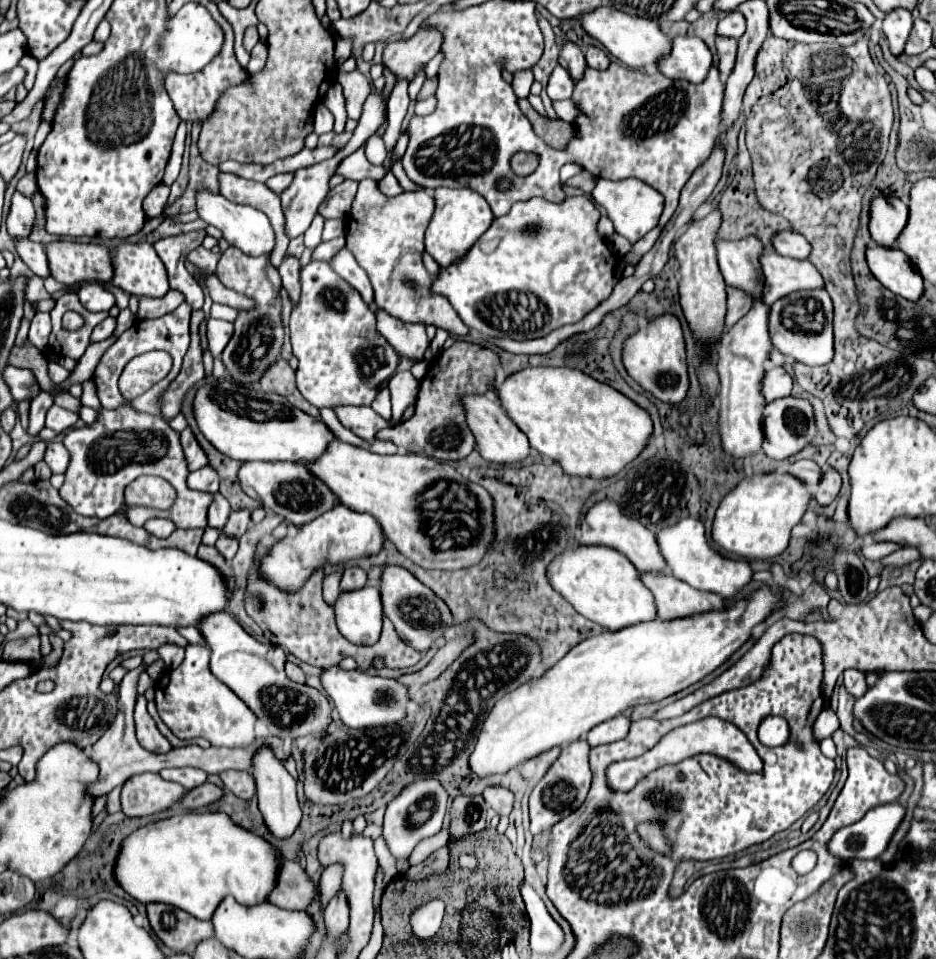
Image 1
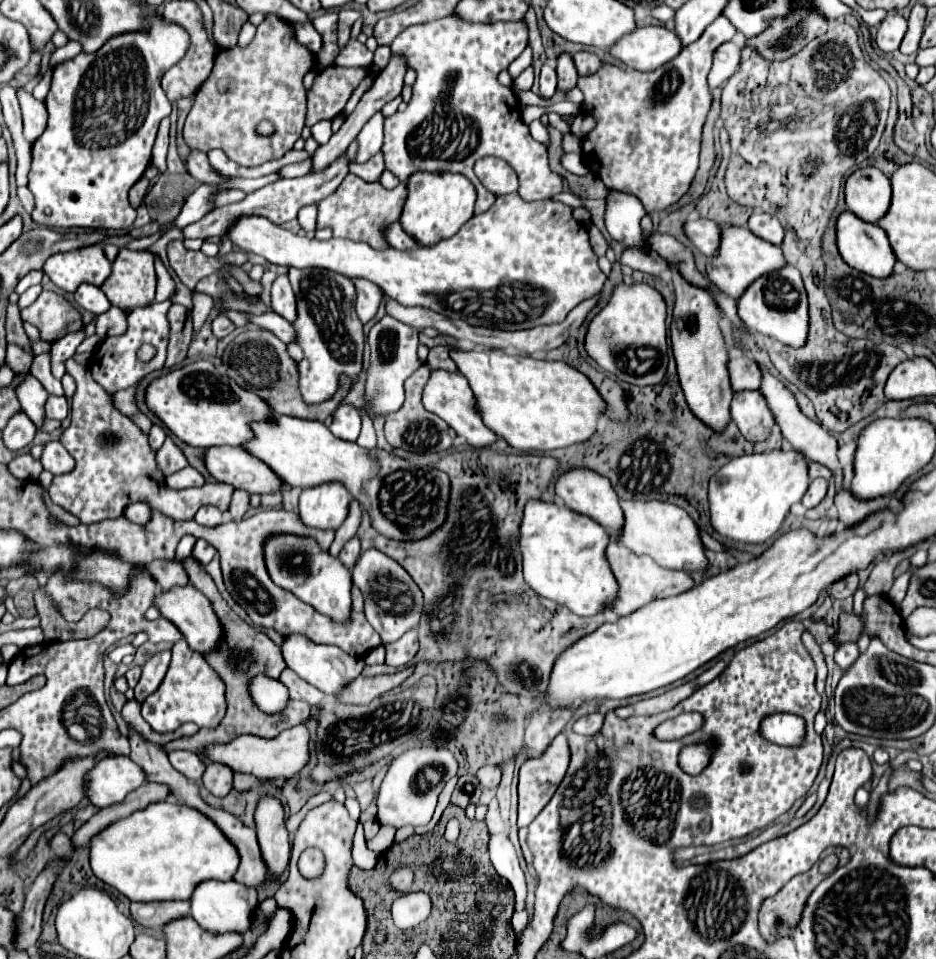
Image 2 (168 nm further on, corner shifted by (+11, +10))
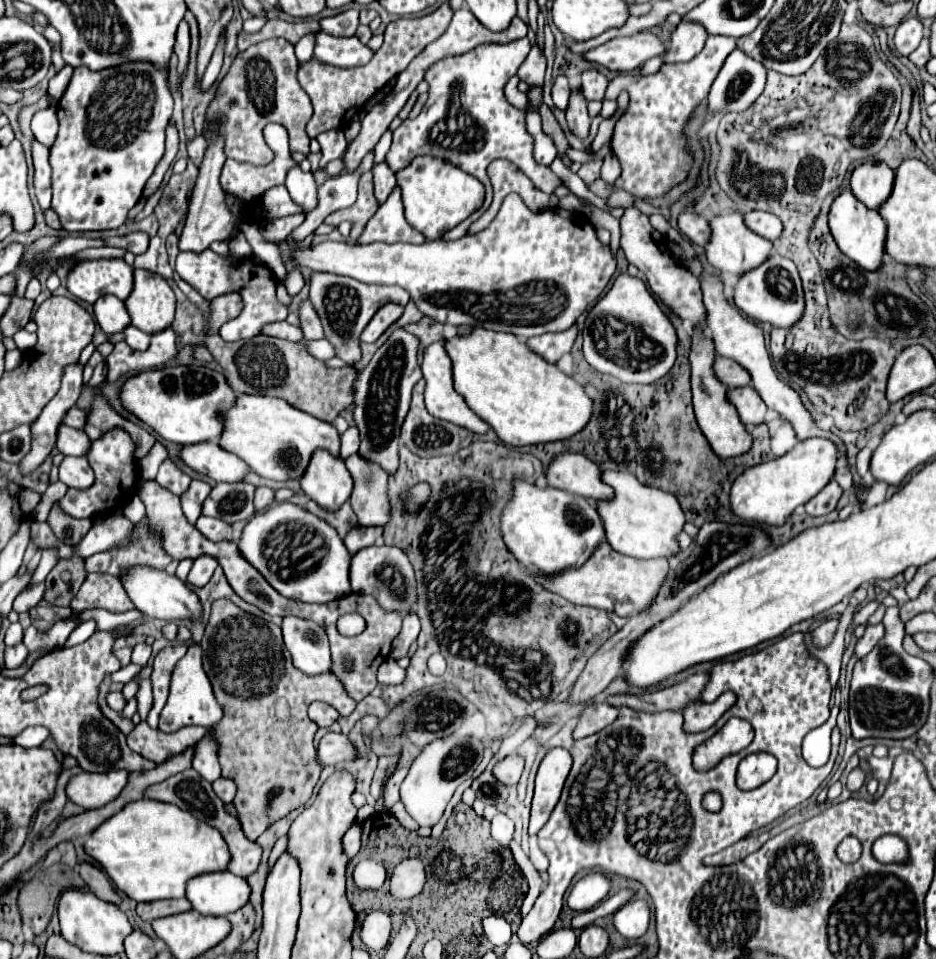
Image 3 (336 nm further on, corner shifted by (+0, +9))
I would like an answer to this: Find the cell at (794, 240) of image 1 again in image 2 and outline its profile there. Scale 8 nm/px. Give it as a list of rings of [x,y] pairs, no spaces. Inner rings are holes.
[[[754,213],[748,221],[748,229],[764,241],[780,245],[784,239],[784,227],[780,221],[768,213]]]

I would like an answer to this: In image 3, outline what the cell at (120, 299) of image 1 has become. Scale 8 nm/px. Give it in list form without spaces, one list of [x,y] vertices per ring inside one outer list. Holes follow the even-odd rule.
[[[129,326],[123,334],[125,334],[125,342],[131,348],[135,348],[135,350],[147,350],[149,348],[149,338],[141,330],[137,330],[135,326]]]

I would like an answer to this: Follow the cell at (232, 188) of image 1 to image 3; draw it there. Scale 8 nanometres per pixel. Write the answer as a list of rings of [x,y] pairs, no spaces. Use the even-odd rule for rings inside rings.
[[[197,134],[193,140],[187,142],[187,152],[189,152],[189,158],[199,166],[201,160],[203,160],[203,154],[205,154],[205,148],[207,148],[207,142],[201,134]]]

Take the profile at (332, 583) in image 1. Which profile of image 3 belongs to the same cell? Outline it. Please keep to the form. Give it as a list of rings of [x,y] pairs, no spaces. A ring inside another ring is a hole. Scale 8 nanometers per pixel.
[[[359,454],[349,456],[345,460],[345,464],[347,464],[347,470],[351,472],[353,480],[357,482],[349,502],[353,506],[353,512],[359,518],[359,524],[361,526],[385,526],[385,524],[389,524],[391,508],[389,508],[389,498],[387,498],[387,474],[377,464],[371,464],[369,460],[361,458]]]

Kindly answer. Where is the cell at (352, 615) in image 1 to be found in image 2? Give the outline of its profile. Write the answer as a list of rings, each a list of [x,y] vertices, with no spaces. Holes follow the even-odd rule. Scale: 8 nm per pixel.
[[[274,535],[264,545],[266,567],[272,581],[294,595],[304,603],[312,605],[322,615],[330,617],[336,623],[348,623],[352,613],[352,573],[336,557],[320,551],[314,539],[296,537],[296,535]]]

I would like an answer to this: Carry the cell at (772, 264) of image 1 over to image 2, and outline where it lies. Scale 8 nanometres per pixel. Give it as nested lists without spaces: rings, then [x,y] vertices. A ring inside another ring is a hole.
[[[722,227],[720,251],[716,253],[716,257],[712,257],[706,271],[708,271],[708,279],[720,291],[724,291],[732,299],[740,299],[740,295],[744,295],[744,291],[748,289],[748,283],[754,283],[760,275],[768,275],[786,265],[788,263],[778,245],[756,237],[750,229],[744,227]]]

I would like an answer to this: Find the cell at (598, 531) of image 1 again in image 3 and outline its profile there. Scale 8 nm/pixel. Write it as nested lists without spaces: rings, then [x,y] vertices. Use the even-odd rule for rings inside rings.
[[[563,452],[553,456],[549,468],[545,470],[545,478],[553,488],[561,488],[585,498],[589,496],[595,502],[609,500],[613,496],[611,488],[601,482],[601,468],[583,454]]]

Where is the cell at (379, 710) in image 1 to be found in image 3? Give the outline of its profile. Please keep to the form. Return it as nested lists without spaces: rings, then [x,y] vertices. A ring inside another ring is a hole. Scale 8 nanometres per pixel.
[[[285,616],[283,624],[283,640],[287,650],[291,652],[293,664],[305,674],[323,674],[329,672],[331,656],[329,642],[325,630],[307,618]]]

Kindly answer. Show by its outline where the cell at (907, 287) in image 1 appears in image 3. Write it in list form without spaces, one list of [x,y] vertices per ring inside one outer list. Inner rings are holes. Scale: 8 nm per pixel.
[[[843,190],[831,204],[829,210],[829,230],[835,238],[839,250],[849,256],[853,262],[863,266],[865,270],[877,270],[881,266],[881,258],[885,252],[885,232],[887,226],[877,210],[869,210],[863,206],[851,190]]]

